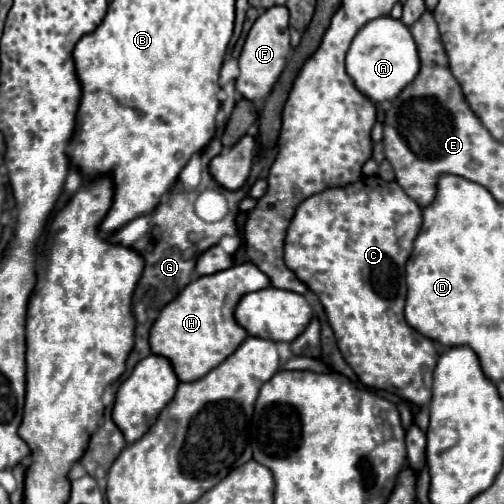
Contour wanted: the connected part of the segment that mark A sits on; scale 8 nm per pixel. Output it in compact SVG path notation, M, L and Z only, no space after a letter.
M390 15L366 23L350 45L346 55L346 71L354 79L354 85L372 103L392 101L406 85L414 81L416 73L420 71L420 57L410 27Z

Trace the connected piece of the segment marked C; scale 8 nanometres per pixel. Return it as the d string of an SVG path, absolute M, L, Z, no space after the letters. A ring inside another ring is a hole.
M378 175L374 177L362 177L360 181L352 183L352 185L346 185L346 187L328 187L308 199L304 199L298 207L296 207L296 213L290 221L290 227L288 227L288 235L286 235L286 245L284 245L284 263L288 265L288 269L292 269L298 279L302 283L306 283L310 287L310 291L314 291L322 305L324 305L324 311L326 311L326 317L328 317L328 323L336 335L336 341L338 341L338 349L340 353L344 355L346 363L354 369L354 373L358 375L358 379L368 385L368 387L376 387L376 389L384 389L384 391L390 391L390 393L396 393L408 401L412 401L414 405L422 407L422 405L428 405L430 403L430 397L432 397L432 373L434 373L434 367L436 367L436 361L438 361L438 351L434 347L434 341L424 337L422 333L418 333L416 329L412 329L406 319L404 319L404 299L406 299L406 281L404 281L404 265L412 253L412 243L420 231L420 225L422 225L422 209L420 205L410 199L404 189L396 183L396 181L384 181L380 179Z

